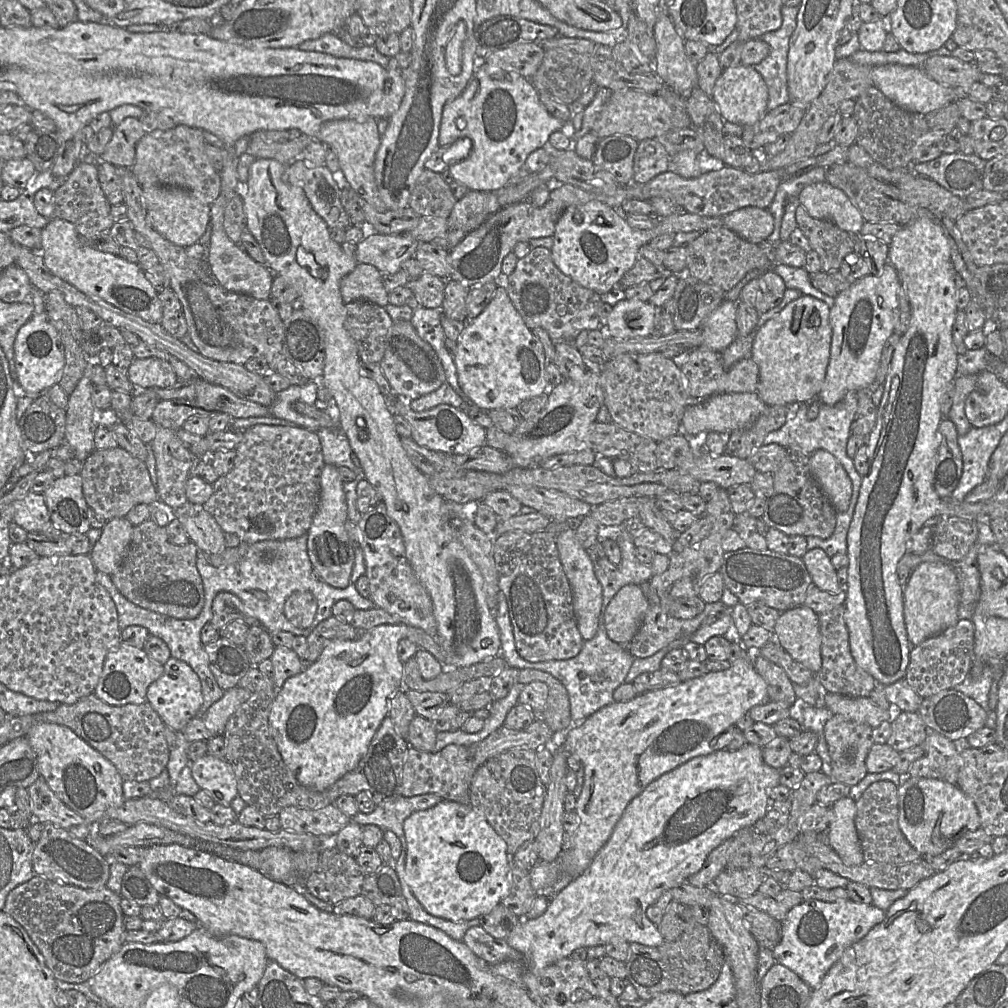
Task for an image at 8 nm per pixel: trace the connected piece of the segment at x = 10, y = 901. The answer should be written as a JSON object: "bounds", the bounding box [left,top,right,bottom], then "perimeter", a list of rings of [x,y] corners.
{"bounds":[2,875,124,983],"perimeter":[[[35,875],[10,891],[2,911],[24,928],[57,980],[83,983],[124,944],[121,898],[107,887],[83,889]]]}

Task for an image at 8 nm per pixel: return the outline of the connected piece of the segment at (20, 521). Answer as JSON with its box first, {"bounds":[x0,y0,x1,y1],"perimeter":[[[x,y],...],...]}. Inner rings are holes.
{"bounds":[13,492,50,532],"perimeter":[[[28,492],[13,502],[13,522],[27,532],[39,532],[50,522],[49,512],[42,493]]]}

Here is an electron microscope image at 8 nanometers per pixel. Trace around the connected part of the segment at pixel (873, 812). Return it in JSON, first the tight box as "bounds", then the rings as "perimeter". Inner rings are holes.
{"bounds":[855,781,923,865],"perimeter":[[[891,781],[872,783],[856,802],[855,827],[865,863],[903,865],[923,859],[901,832],[898,824],[898,788]]]}

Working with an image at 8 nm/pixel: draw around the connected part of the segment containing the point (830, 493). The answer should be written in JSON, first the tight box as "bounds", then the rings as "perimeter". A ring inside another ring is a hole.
{"bounds":[809,450,852,512],"perimeter":[[[817,450],[809,458],[809,467],[814,479],[828,497],[835,511],[845,512],[852,496],[852,482],[840,462],[831,453]]]}

